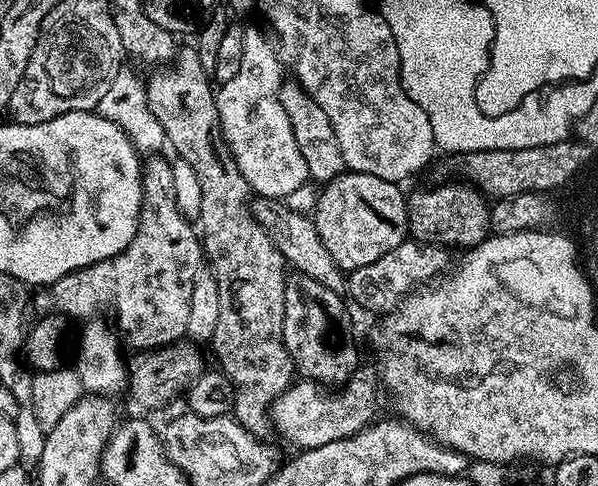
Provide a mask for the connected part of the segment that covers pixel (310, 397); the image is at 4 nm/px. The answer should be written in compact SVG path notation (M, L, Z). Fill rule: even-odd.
M366 367L360 368L358 371L352 373L351 378L341 386L341 391L332 391L330 388L324 387L322 385L317 385L313 381L308 381L306 379L299 379L292 383L283 394L278 397L278 399L271 404L271 424L273 426L274 432L277 434L280 433L281 436L284 437L285 440L288 441L291 445L296 445L294 448L296 450L302 451L305 449L312 449L313 447L325 447L325 443L333 443L336 439L345 439L349 435L353 435L357 431L361 431L369 424L372 424L376 420L377 414L375 412L379 409L379 393L381 397L381 389L377 384L377 377L374 372L371 373Z

